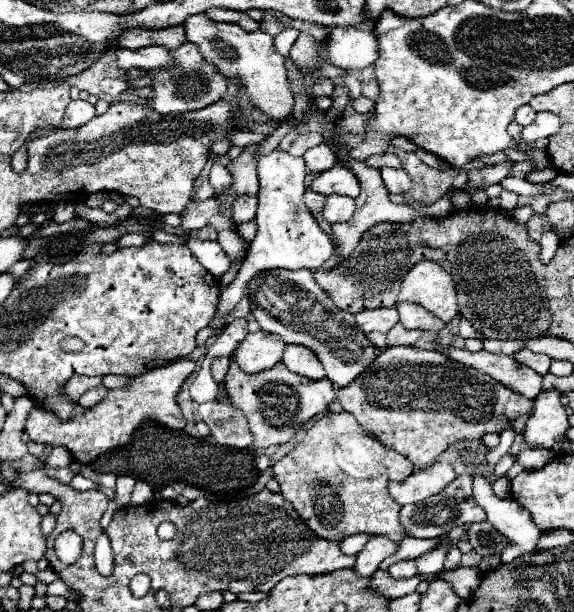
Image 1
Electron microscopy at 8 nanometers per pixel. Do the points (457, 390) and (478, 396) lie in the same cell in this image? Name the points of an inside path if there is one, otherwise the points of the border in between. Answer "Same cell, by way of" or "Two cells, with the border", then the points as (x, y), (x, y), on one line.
Same cell, by way of (476, 394)

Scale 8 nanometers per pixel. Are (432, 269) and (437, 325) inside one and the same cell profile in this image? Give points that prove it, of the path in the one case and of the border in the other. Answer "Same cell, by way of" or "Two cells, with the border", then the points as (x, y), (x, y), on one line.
Two cells, with the border (397, 303), (411, 302), (412, 304), (422, 306), (422, 308), (435, 314), (445, 323)

